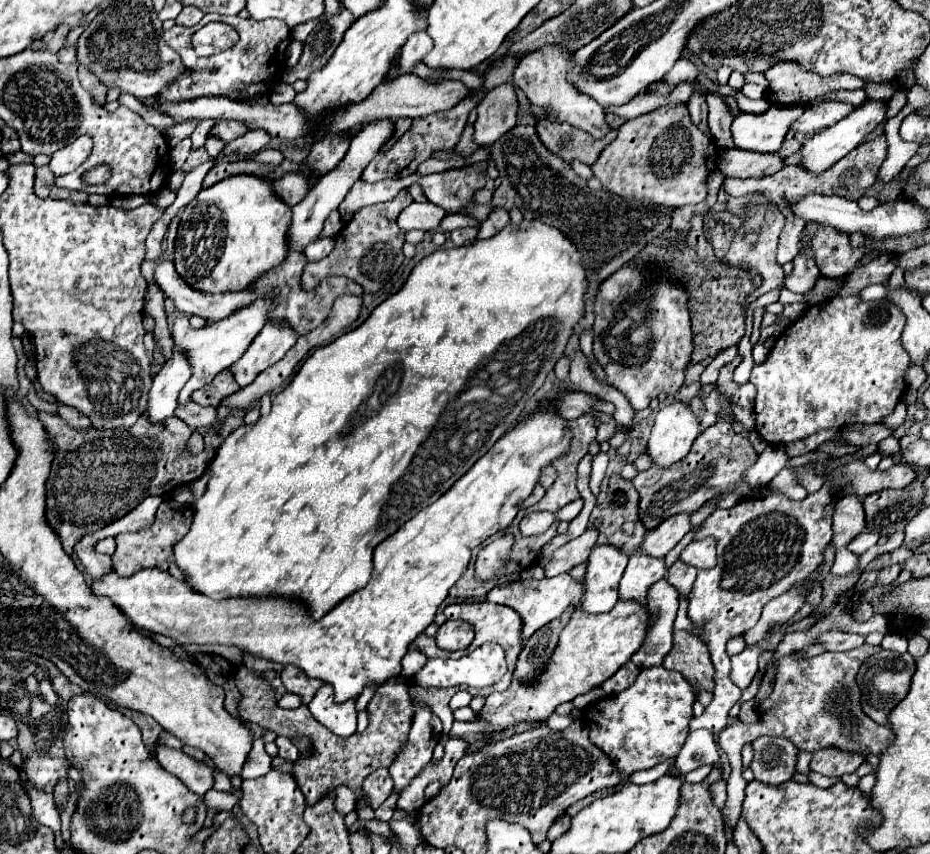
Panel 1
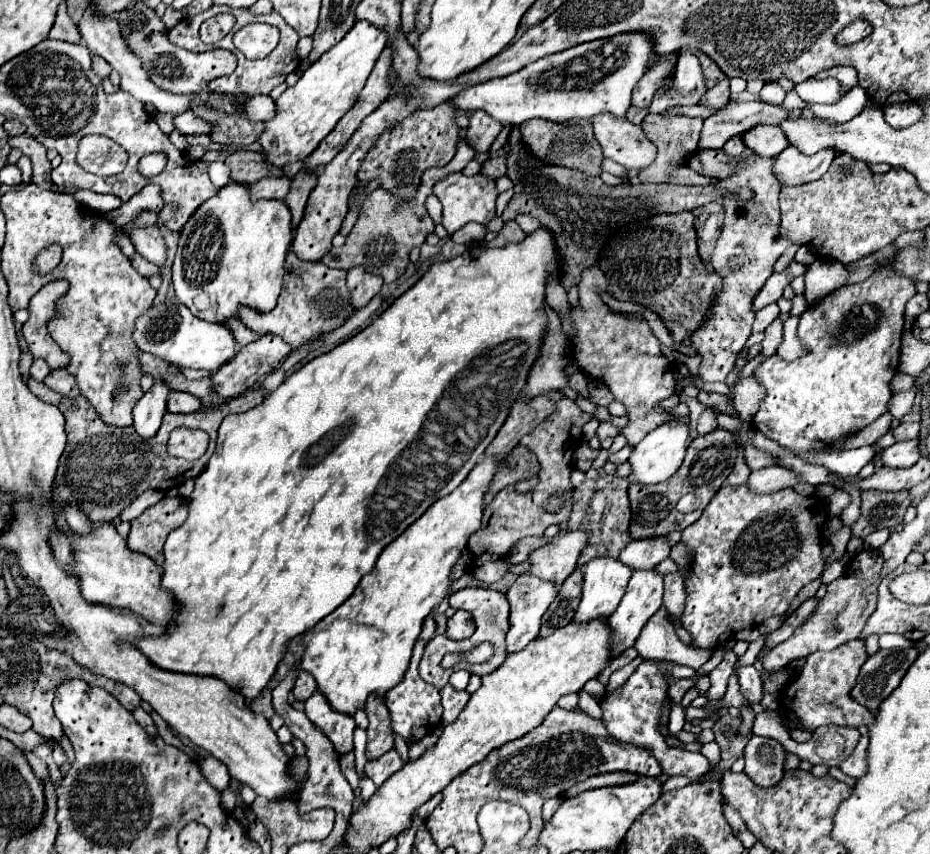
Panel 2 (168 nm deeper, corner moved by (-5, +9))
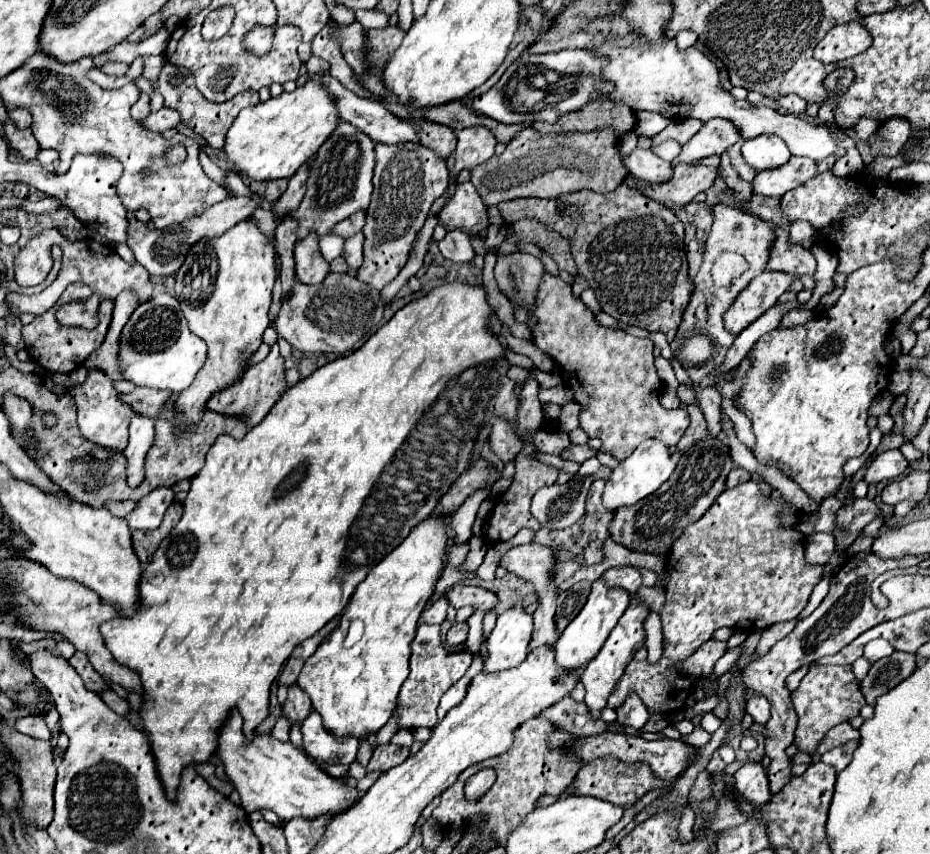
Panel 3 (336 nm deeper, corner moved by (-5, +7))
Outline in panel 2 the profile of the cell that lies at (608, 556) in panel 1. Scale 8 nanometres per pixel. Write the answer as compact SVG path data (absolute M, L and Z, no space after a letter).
M592 559L584 567L584 593L574 621L588 623L594 619L608 619L626 593L630 575L630 567L624 567L618 559Z

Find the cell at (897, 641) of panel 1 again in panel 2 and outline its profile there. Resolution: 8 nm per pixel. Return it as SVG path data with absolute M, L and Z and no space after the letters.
M880 635L878 645L880 649L898 649L898 647L910 647L912 643L900 635Z

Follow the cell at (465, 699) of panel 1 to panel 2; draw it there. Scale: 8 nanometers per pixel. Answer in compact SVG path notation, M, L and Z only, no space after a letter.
M466 669L454 671L452 677L450 677L450 685L456 687L456 689L466 689L468 681L470 681L470 671L466 671Z

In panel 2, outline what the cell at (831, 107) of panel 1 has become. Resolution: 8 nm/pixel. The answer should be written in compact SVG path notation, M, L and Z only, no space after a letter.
M734 101L716 111L712 117L704 121L698 147L702 149L722 149L730 137L742 135L744 131L756 125L776 125L786 119L788 113L776 105L768 105L764 101Z

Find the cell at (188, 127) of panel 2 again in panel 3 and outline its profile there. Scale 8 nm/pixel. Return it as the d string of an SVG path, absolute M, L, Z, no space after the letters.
M164 107L164 109L156 111L156 113L150 113L150 115L148 115L144 121L140 121L140 123L142 123L144 127L152 129L152 131L162 133L162 131L166 131L166 129L178 127L182 121L180 121L180 113L176 113L176 109Z

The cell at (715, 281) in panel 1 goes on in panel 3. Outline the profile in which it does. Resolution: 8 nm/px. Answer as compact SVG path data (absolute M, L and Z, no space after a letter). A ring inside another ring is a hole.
M622 183L616 191L606 195L594 191L578 191L568 193L562 199L526 197L504 201L498 205L498 209L506 223L512 223L524 215L536 217L548 227L556 229L560 235L572 239L572 255L576 259L578 271L596 291L596 299L600 301L604 313L628 325L636 325L648 331L662 331L668 341L676 337L682 313L692 297L692 279L688 275L688 261L684 251L684 223L668 207ZM558 201L564 201L564 215L558 211Z

